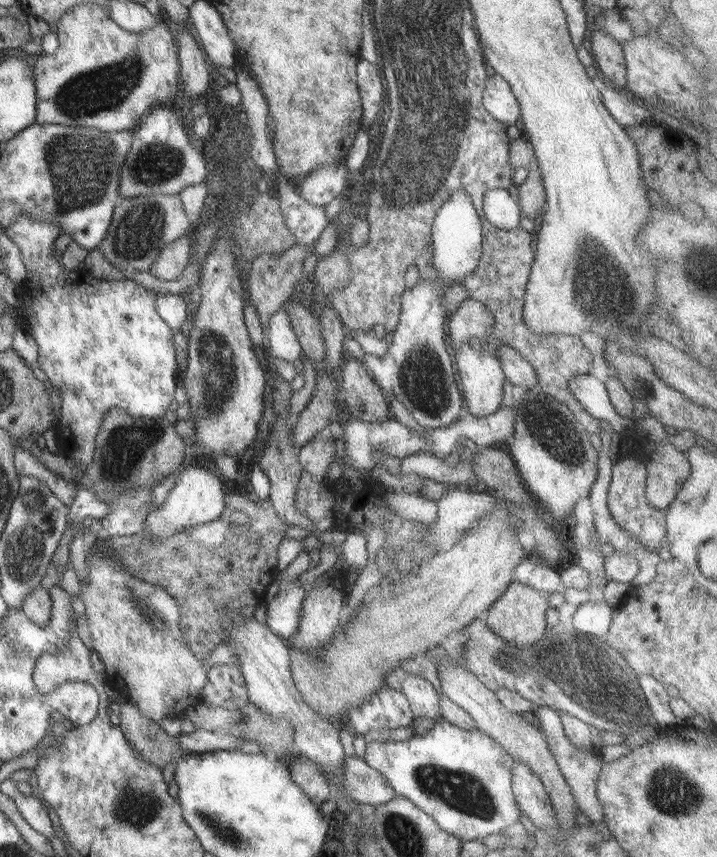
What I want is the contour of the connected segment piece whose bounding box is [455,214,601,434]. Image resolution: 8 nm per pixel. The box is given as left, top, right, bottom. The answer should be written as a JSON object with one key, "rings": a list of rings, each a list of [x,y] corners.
{"rings":[[[481,214],[483,228],[483,253],[477,267],[466,276],[455,280],[467,290],[467,296],[478,300],[491,312],[494,324],[484,340],[497,338],[502,345],[515,348],[526,362],[529,362],[536,371],[539,386],[547,396],[565,404],[582,423],[589,434],[601,434],[600,419],[592,416],[584,404],[572,394],[570,383],[573,378],[588,375],[592,368],[592,353],[584,346],[580,336],[570,334],[535,334],[524,322],[523,304],[527,282],[531,271],[536,250],[534,248],[535,233],[526,232],[518,228],[512,231],[503,231],[490,224]]]}

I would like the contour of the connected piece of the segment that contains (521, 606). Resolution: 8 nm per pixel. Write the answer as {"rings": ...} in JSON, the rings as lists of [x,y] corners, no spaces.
{"rings":[[[513,582],[506,592],[488,609],[486,626],[505,641],[526,649],[549,632],[546,630],[546,610],[551,605],[548,595],[522,582]]]}

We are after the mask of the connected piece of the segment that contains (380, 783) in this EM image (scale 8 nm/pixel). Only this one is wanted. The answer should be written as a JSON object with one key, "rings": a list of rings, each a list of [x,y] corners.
{"rings":[[[356,755],[346,756],[341,768],[343,768],[341,792],[345,792],[355,802],[375,807],[397,796],[388,780],[368,766],[364,759]]]}

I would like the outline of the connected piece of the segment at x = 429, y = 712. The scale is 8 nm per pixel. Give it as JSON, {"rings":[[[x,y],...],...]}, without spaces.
{"rings":[[[399,673],[402,692],[407,696],[413,716],[417,718],[438,719],[441,715],[439,691],[421,676]]]}

